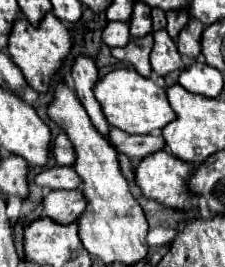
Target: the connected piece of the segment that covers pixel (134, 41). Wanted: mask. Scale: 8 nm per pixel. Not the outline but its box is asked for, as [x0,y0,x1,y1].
[112,34,152,76]

